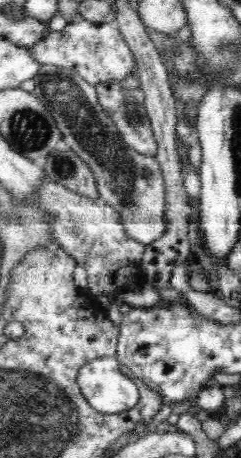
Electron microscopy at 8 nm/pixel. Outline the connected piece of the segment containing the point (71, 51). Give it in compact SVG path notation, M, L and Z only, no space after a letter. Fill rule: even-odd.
M76 19L61 31L47 31L40 42L28 46L34 59L45 65L56 65L72 69L90 85L108 83L108 80L122 80L136 70L137 59L119 30L119 24L112 22Z

